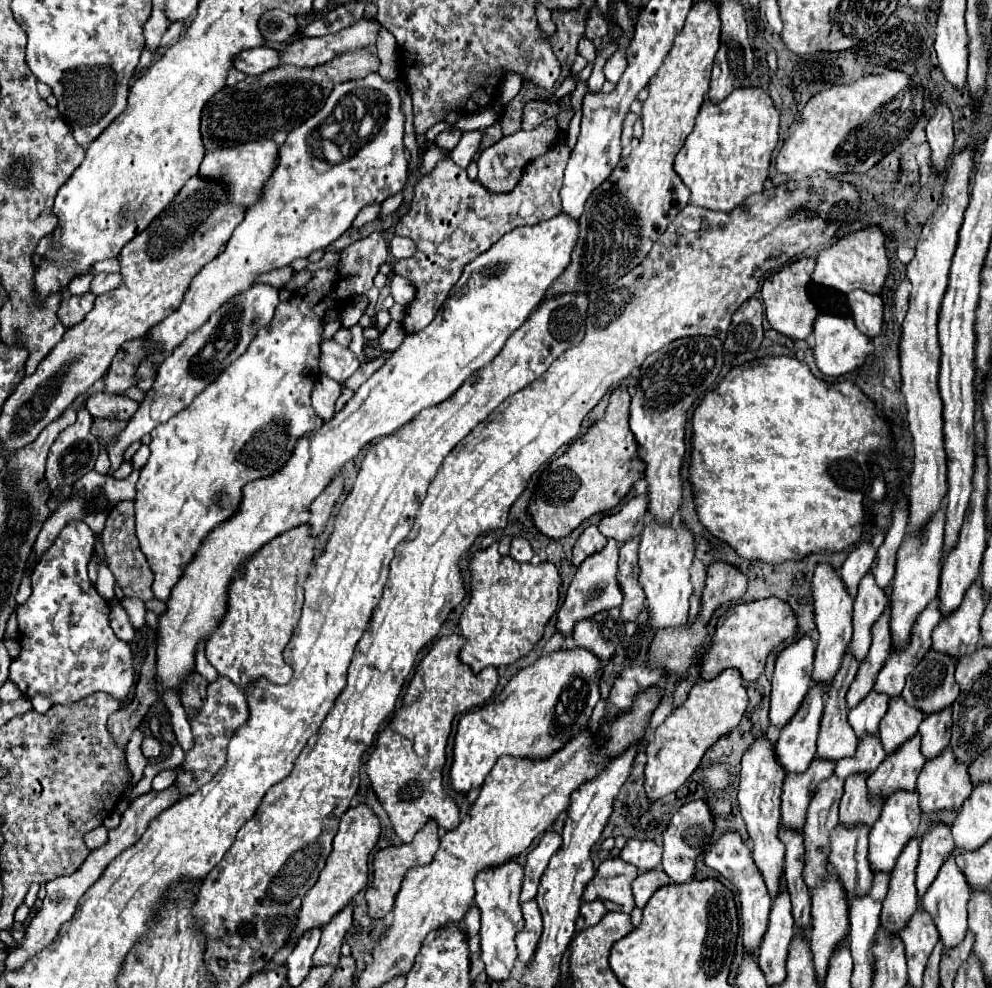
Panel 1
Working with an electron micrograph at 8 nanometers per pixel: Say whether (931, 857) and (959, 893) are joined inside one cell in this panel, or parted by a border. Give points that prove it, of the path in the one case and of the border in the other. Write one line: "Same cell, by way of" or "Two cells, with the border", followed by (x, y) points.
Two cells, with the border (920, 898), (922, 898), (923, 893), (929, 890), (931, 883), (934, 883), (935, 877), (939, 874), (939, 869), (949, 858), (949, 855), (952, 854)

